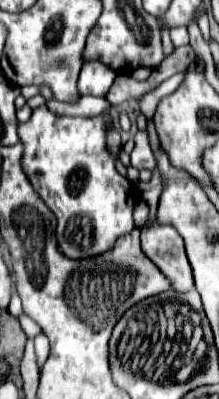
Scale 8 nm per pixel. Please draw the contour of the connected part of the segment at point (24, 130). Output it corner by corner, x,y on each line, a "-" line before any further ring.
47,105
35,109
27,123
19,123
19,139
25,145
23,167
35,191
55,213
59,249
63,255
71,259
99,255
101,251
107,251
107,247
113,247
117,237
131,233
135,227
131,213
139,193
135,185
129,179
121,177
115,169
117,159
109,151
109,143
107,143
107,131
111,127
113,127
113,117
109,115
109,111
103,111
97,117
67,117
49,111

